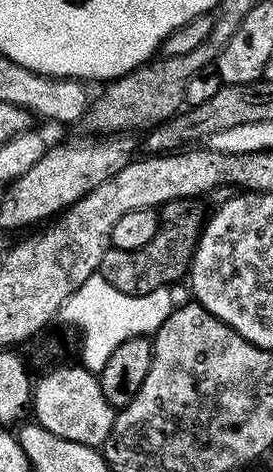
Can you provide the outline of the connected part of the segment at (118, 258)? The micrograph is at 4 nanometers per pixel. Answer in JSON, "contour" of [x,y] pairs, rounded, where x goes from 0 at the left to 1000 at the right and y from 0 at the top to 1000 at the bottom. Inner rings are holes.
{"contour":[[[714,424],[634,426],[597,432],[575,453],[582,481],[560,508],[546,508],[546,517],[531,517],[531,525],[502,525],[498,530],[396,525],[363,561],[359,578],[374,581],[385,593],[399,593],[399,602],[414,602],[414,610],[429,610],[429,619],[458,619],[462,623],[542,623],[593,606],[623,608],[626,597],[648,595],[667,581],[674,587],[696,574],[700,544],[714,538],[714,519],[729,515],[729,494],[740,492],[751,468],[751,445],[744,453],[729,432]]]}

